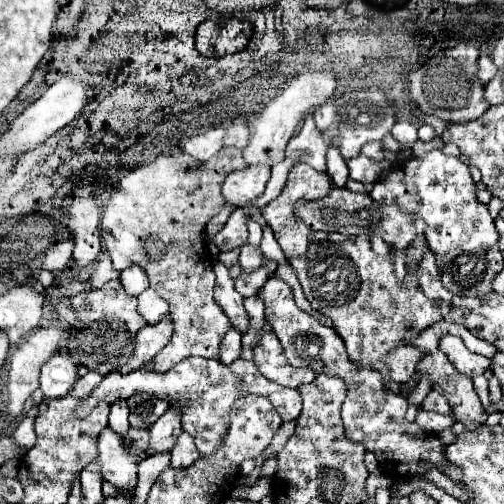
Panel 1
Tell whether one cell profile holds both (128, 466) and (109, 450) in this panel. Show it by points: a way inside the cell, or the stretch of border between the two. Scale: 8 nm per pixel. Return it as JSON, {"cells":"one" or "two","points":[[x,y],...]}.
{"cells":"one","points":[[118,458]]}

